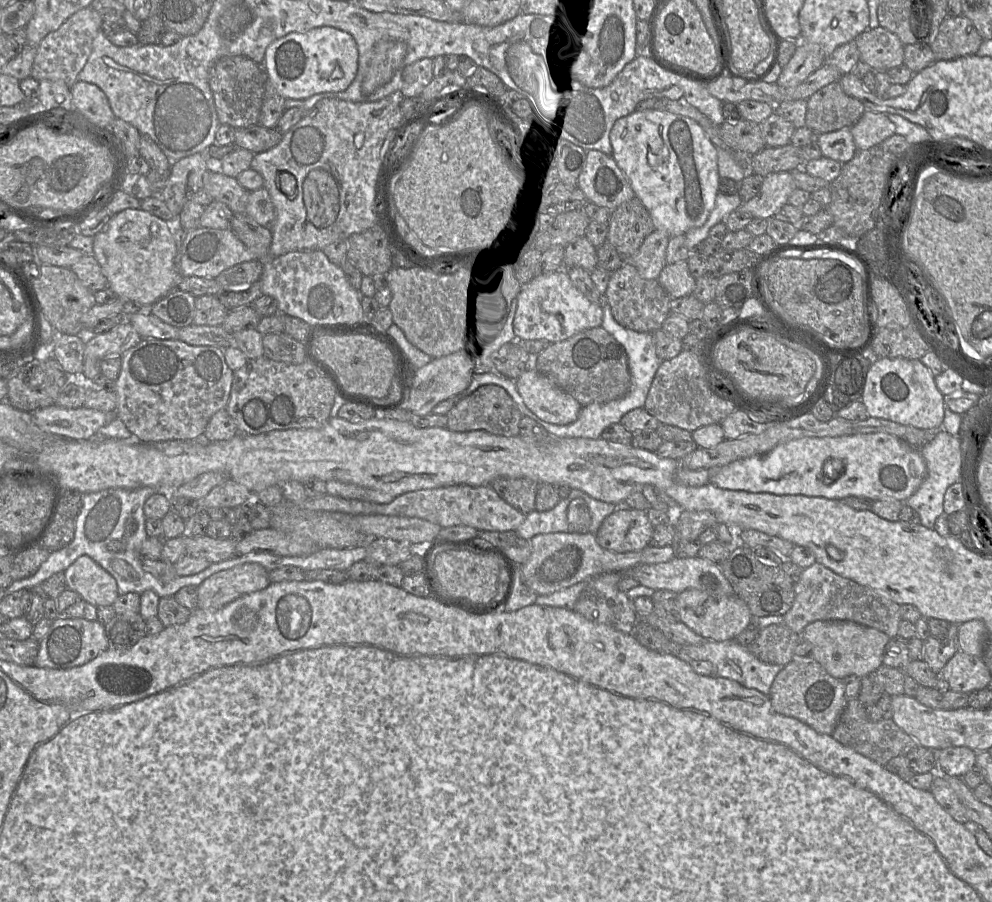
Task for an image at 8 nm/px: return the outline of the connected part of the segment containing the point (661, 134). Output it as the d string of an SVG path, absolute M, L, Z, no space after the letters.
M635 110L614 123L610 131L610 142L613 148L612 157L628 178L635 196L647 209L655 230L665 232L669 237L675 237L685 235L690 230L702 226L707 221L715 206L720 176L718 174L717 165L717 147L710 141L703 128L697 122L688 117L673 114L665 110Z

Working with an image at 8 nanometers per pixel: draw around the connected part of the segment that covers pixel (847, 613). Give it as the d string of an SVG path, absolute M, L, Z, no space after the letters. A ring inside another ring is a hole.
M820 563L803 570L794 584L795 599L790 610L783 615L783 623L801 634L804 628L815 621L847 620L875 628L890 638L898 637L900 604L886 594L842 577Z

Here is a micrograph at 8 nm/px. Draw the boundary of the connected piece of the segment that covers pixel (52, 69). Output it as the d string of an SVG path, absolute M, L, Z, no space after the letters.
M96 5L83 8L70 16L56 31L47 34L37 46L31 77L37 81L63 81L71 87L85 66L97 33L102 30L102 10Z

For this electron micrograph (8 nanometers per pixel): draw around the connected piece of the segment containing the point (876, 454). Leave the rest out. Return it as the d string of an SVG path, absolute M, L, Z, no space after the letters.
M884 432L854 434L838 437L803 437L783 442L764 455L733 461L718 469L710 482L727 490L742 490L775 495L805 495L839 500L848 496L873 501L896 499L905 502L927 475L920 451L900 438Z

